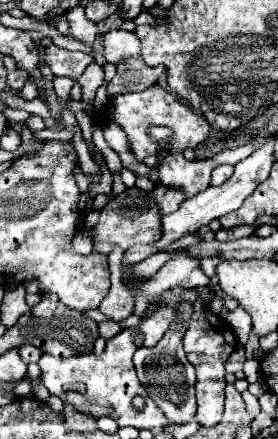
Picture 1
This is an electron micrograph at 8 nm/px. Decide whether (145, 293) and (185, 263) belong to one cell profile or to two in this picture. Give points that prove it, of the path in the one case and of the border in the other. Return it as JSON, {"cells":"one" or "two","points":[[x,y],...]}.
{"cells":"one","points":[[165,280]]}

